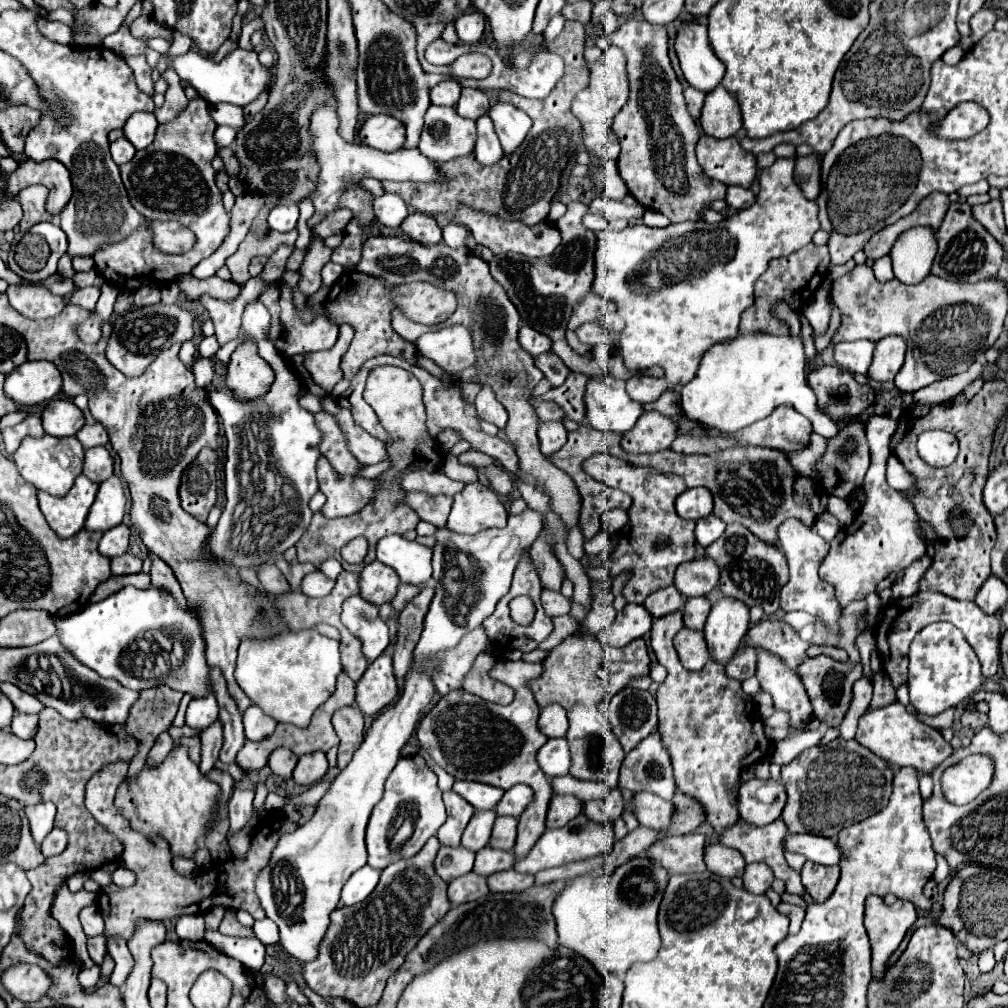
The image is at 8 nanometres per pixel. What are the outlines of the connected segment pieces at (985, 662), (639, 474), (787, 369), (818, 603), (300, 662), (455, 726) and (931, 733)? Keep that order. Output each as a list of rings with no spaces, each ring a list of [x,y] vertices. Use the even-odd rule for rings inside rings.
[[[916,592],[908,598],[898,598],[884,606],[882,616],[874,628],[876,646],[884,660],[884,672],[888,674],[894,690],[902,686],[908,678],[908,646],[914,640],[914,636],[932,622],[952,622],[956,628],[962,630],[966,642],[974,648],[976,656],[980,658],[984,678],[992,678],[1000,668],[1000,636],[1002,636],[1002,624],[996,616],[984,614],[974,602],[970,600],[954,600],[940,592]]]
[[[596,454],[592,460],[584,462],[584,470],[594,476],[596,480],[604,482],[606,486],[621,490],[629,494],[632,498],[630,506],[630,524],[620,532],[616,548],[612,550],[610,562],[608,562],[609,579],[602,582],[602,591],[600,596],[596,596],[592,601],[592,612],[589,612],[583,620],[583,625],[592,632],[598,634],[606,630],[608,626],[614,624],[616,620],[616,610],[614,610],[614,594],[612,594],[612,584],[616,576],[622,572],[630,572],[630,578],[624,586],[624,598],[634,604],[642,604],[652,592],[666,588],[674,582],[674,572],[678,564],[694,560],[696,556],[696,540],[694,529],[696,522],[684,520],[676,514],[674,510],[674,500],[678,494],[682,494],[684,480],[680,476],[668,476],[660,474],[652,468],[642,468],[642,466],[632,466],[626,464],[622,458],[614,458],[608,454]],[[660,540],[666,540],[668,546],[658,548]]]
[[[760,330],[738,334],[730,342],[716,342],[704,352],[694,380],[680,392],[682,410],[690,420],[702,422],[708,430],[736,432],[766,418],[776,406],[792,404],[814,424],[814,432],[824,438],[834,438],[840,428],[832,418],[818,412],[816,396],[806,384],[804,368],[802,336],[776,336]]]
[[[786,520],[778,528],[778,544],[788,560],[788,570],[790,570],[790,578],[780,590],[780,608],[784,612],[804,610],[810,616],[816,616],[816,636],[810,640],[810,644],[828,646],[836,642],[842,636],[842,630],[840,630],[842,608],[840,604],[836,604],[834,590],[830,588],[830,584],[820,580],[818,576],[818,568],[824,562],[824,556],[828,554],[830,544],[824,538],[820,538],[820,534],[814,528],[800,524],[800,520]]]
[[[316,630],[286,632],[270,640],[244,640],[238,650],[236,682],[262,712],[276,722],[288,722],[300,728],[310,724],[314,710],[324,704],[336,686],[336,676],[342,672],[338,642]]]
[[[498,662],[490,674],[494,680],[514,690],[514,700],[508,706],[492,704],[464,690],[456,690],[446,698],[440,698],[416,728],[420,746],[456,780],[476,780],[502,790],[508,790],[514,784],[528,784],[534,790],[536,800],[518,818],[518,838],[514,844],[516,860],[524,858],[546,830],[544,820],[552,798],[552,786],[536,762],[536,752],[548,738],[536,726],[540,708],[528,688],[528,682],[538,678],[542,672],[542,662]]]
[[[892,702],[884,708],[868,710],[858,722],[856,740],[892,766],[896,768],[912,766],[924,774],[932,774],[932,770],[938,768],[954,752],[950,742],[942,738],[940,730],[916,720],[912,714],[906,712],[906,708],[900,702]]]

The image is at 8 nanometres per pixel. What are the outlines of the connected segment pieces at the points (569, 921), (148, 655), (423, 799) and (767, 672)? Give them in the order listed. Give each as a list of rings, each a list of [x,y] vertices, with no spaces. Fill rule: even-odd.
[[[644,854],[616,868],[612,876],[600,876],[600,878],[578,876],[564,888],[564,892],[554,902],[554,918],[560,936],[558,944],[564,948],[572,948],[574,952],[580,952],[580,956],[592,962],[602,976],[624,976],[632,964],[654,960],[656,952],[660,950],[656,914],[666,884],[668,884],[668,872],[660,864],[648,860]]]
[[[124,586],[120,592],[108,596],[102,602],[90,604],[78,614],[56,620],[56,628],[62,644],[88,668],[96,670],[102,678],[116,678],[120,684],[132,690],[144,690],[152,686],[170,686],[192,698],[204,698],[212,692],[208,684],[208,664],[204,656],[204,638],[196,612],[188,606],[180,606],[172,594],[164,588],[134,588]]]
[[[420,754],[398,760],[396,768],[386,780],[384,798],[374,806],[368,828],[366,828],[368,864],[372,868],[384,870],[392,862],[398,862],[402,858],[412,858],[414,854],[420,852],[426,840],[434,836],[438,828],[446,822],[446,808],[442,802],[442,792],[436,782],[438,782],[436,774],[432,772],[432,768],[426,764],[426,760]],[[400,812],[404,812],[406,818],[412,818],[412,836],[406,838],[406,842],[394,846],[394,836],[400,830],[400,822],[398,822]]]
[[[760,650],[756,678],[760,680],[762,690],[772,696],[774,708],[788,714],[788,724],[792,730],[808,728],[808,718],[813,717],[814,712],[794,670],[786,668],[784,662],[780,662],[776,656]]]

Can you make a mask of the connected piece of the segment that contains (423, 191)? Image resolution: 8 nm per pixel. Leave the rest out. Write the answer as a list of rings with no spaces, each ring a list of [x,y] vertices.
[[[566,20],[564,32],[552,44],[544,44],[550,52],[556,52],[564,60],[564,76],[558,80],[556,88],[544,100],[522,98],[514,92],[500,90],[498,100],[510,102],[524,110],[532,118],[532,130],[528,132],[524,144],[510,156],[502,156],[494,166],[482,166],[476,158],[464,156],[440,164],[440,168],[450,176],[448,184],[416,184],[416,182],[384,182],[386,192],[400,194],[402,200],[418,212],[440,214],[454,212],[460,206],[472,206],[476,210],[488,212],[490,216],[500,216],[502,220],[516,220],[524,226],[534,226],[548,216],[550,200],[560,186],[560,174],[568,164],[568,158],[576,154],[582,144],[582,126],[578,118],[570,112],[570,102],[578,90],[582,90],[590,80],[590,70],[584,60],[584,40],[586,24],[578,20]]]

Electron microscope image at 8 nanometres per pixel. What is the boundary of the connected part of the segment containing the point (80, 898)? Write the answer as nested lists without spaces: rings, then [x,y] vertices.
[[[62,884],[56,898],[54,898],[54,906],[52,906],[52,916],[60,922],[60,926],[70,936],[70,940],[74,944],[76,962],[80,962],[82,968],[92,968],[94,962],[90,960],[90,956],[86,952],[86,934],[84,934],[84,930],[80,926],[78,914],[80,914],[82,908],[92,906],[92,904],[96,904],[96,894],[94,892],[80,890],[80,892],[72,894],[68,890],[68,886]]]

